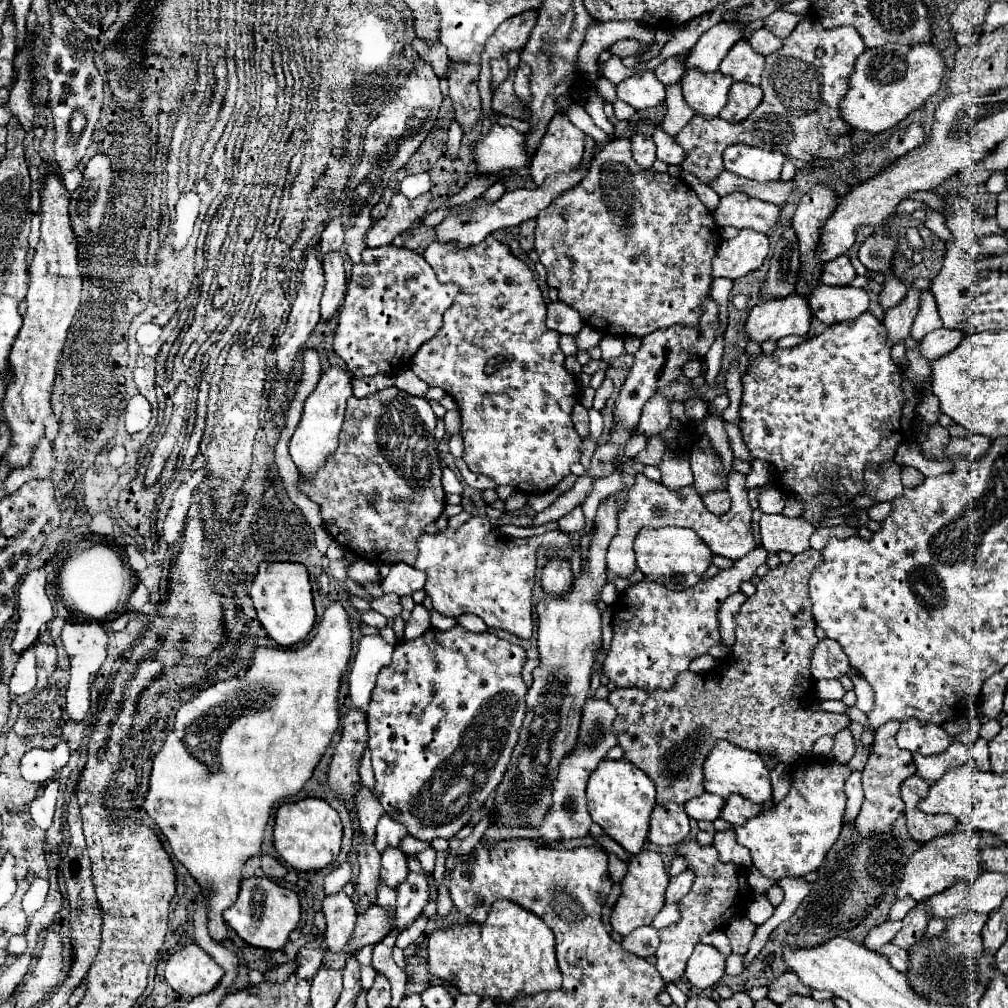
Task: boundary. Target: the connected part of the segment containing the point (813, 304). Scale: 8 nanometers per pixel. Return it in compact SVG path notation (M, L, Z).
M818 284L808 296L812 314L824 324L854 320L868 310L868 294L854 286L826 286Z

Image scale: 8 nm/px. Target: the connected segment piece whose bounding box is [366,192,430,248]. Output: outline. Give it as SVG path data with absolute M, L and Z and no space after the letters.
M396 192L390 200L386 216L382 220L374 222L370 226L370 232L366 232L366 246L378 248L378 246L392 244L392 240L398 234L406 232L408 228L412 228L414 224L418 224L424 218L428 202L430 202L430 192L426 192L414 200Z

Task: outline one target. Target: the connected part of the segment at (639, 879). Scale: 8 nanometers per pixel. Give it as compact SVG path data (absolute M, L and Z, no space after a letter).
M644 850L636 856L632 856L628 860L628 872L622 880L620 898L612 908L612 916L610 916L612 930L620 936L628 936L632 930L636 930L640 926L648 926L664 906L662 902L664 902L666 886L668 886L668 874L664 870L664 864L662 864L662 858L658 852Z

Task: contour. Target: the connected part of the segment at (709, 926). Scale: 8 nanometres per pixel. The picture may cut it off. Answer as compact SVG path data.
M690 840L678 846L676 856L682 856L686 860L686 868L694 872L694 884L690 892L678 902L678 908L682 912L682 920L674 924L674 928L662 928L660 934L660 946L656 950L656 968L662 974L664 982L678 982L684 974L686 962L694 950L694 946L700 942L698 938L702 934L712 934L716 930L724 930L732 920L740 918L744 914L746 900L752 898L752 890L746 880L746 870L734 862L720 862L716 848L700 846L698 840Z

